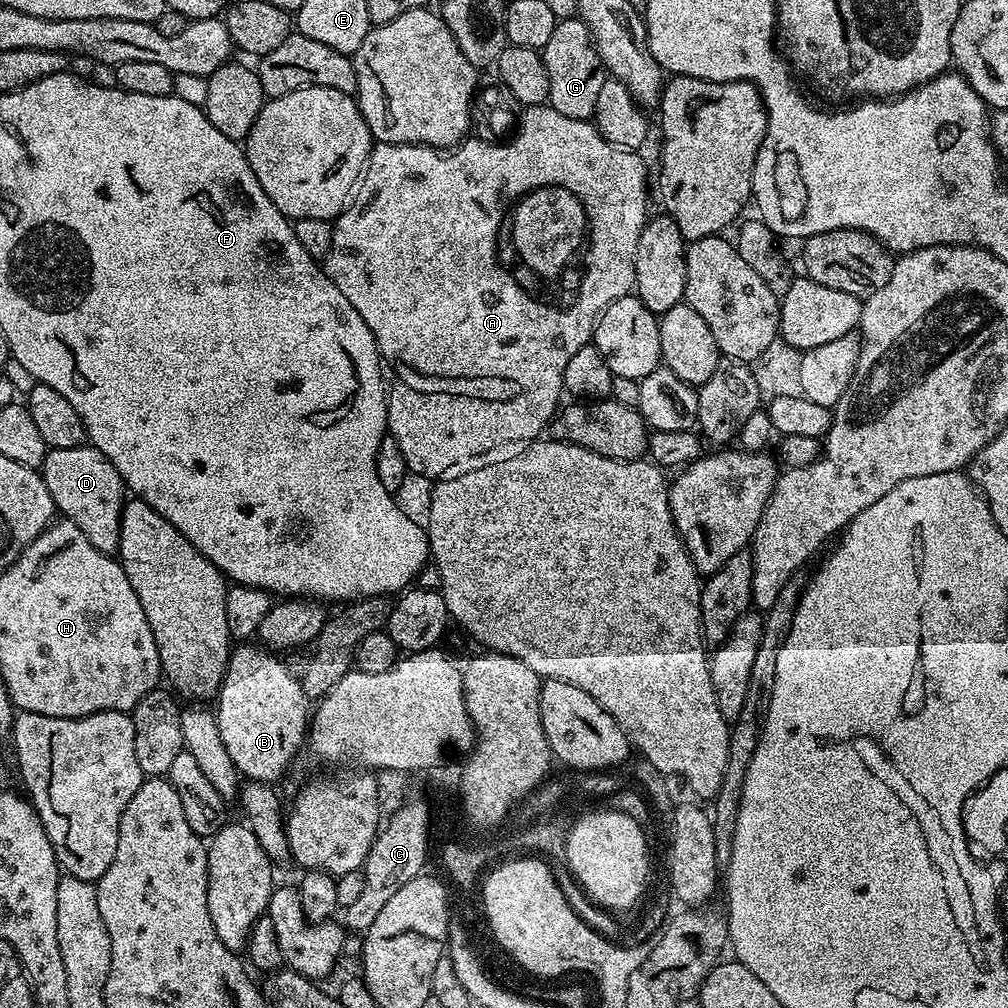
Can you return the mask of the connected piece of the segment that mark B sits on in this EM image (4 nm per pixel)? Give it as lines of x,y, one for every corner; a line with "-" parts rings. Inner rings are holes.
252,642
241,643
231,649
224,681
214,700
214,711
218,734
222,734
222,743
225,744
241,777
244,780
257,780
262,784
275,785
276,780
283,778
284,771
291,766
300,744
302,748
305,743
310,727
310,701
305,696
299,679
287,673
284,661
279,655

